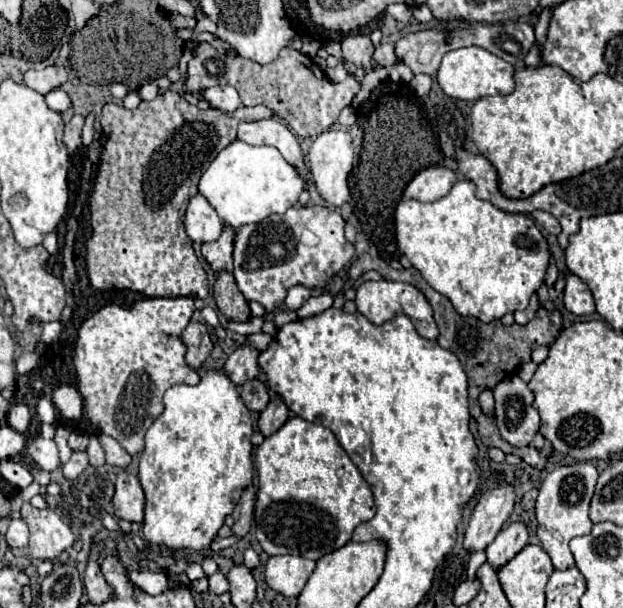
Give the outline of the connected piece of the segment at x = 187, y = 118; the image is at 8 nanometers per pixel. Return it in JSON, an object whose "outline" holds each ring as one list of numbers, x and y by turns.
{"outline":[[164,91,160,93,156,99,152,101,142,101,136,109,126,109,122,105,114,105,114,103,108,103,104,105,102,109,102,133,104,133,104,145,102,145,102,151,100,151,100,167,98,167,98,175,96,175,96,185,94,185,94,191,90,195,90,223,92,223,92,235,88,237,88,243,86,243,86,267,90,269,90,283,92,287,100,289,100,291,110,291,110,289,130,289,130,291,138,291,146,297,192,297,192,299,200,299,204,301,208,297,208,275,204,271,204,267,200,265,196,253,194,253,194,247,192,247,192,241,186,233,186,227,184,227,184,215,186,215,186,207,190,203,190,199,198,193,198,181,208,165,214,161,216,153,222,151,224,147,228,147,234,139,236,139,236,129,238,129,238,123,242,121,258,121,258,119,266,119,266,117,274,117,276,113,272,109,268,109,266,105,256,105,256,107,240,107,236,109,234,113,224,113,224,111,218,111,218,109,198,109,194,105,190,105,184,97,180,97,178,93,174,91]]}

